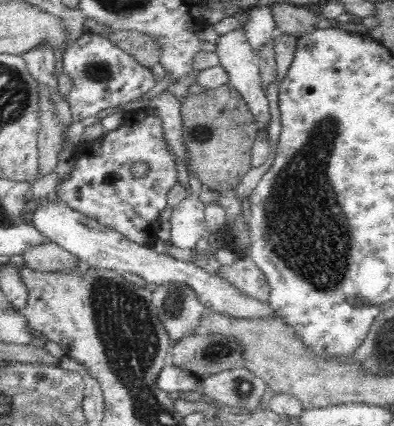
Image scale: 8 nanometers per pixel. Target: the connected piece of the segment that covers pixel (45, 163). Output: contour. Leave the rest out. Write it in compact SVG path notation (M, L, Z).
M40 84L42 116L40 116L40 134L37 143L38 168L37 179L46 178L56 170L58 153L61 149L61 126L53 113L52 103L48 101L47 87Z

